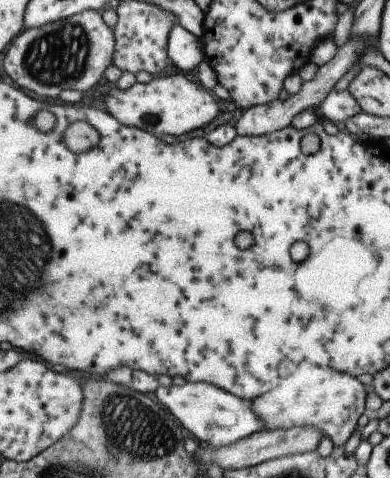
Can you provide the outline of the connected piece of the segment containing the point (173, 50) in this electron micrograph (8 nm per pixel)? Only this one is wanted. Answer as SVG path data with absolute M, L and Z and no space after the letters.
M174 24L166 42L168 60L179 71L190 71L203 61L204 55L198 47L198 37L186 31L180 24Z

